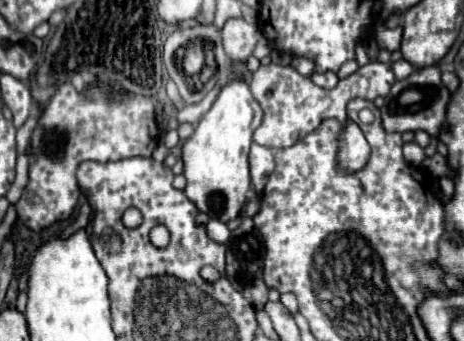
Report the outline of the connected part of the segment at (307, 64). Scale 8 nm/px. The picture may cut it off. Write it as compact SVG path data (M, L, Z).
M293 58L291 66L297 68L297 72L301 72L303 76L311 76L315 72L315 62L309 58Z

